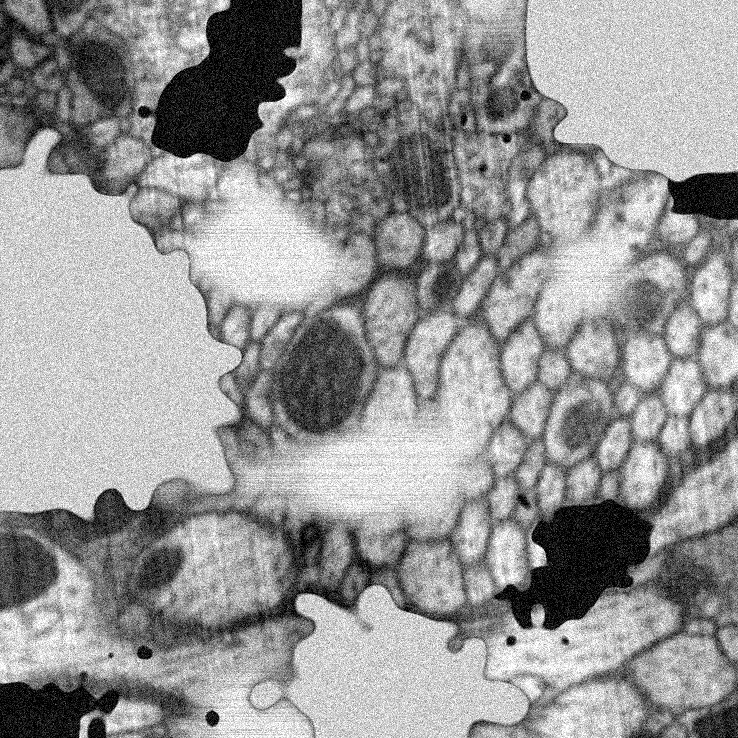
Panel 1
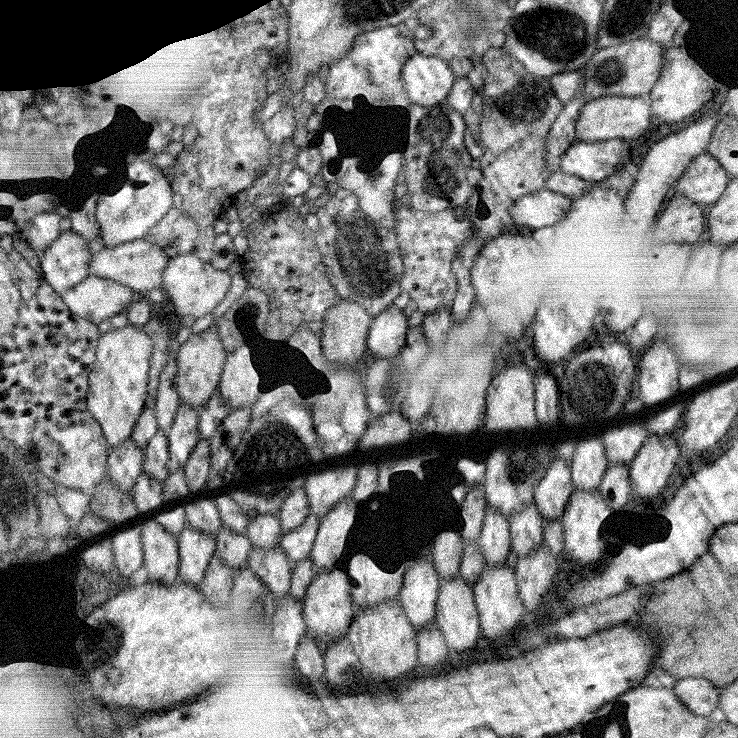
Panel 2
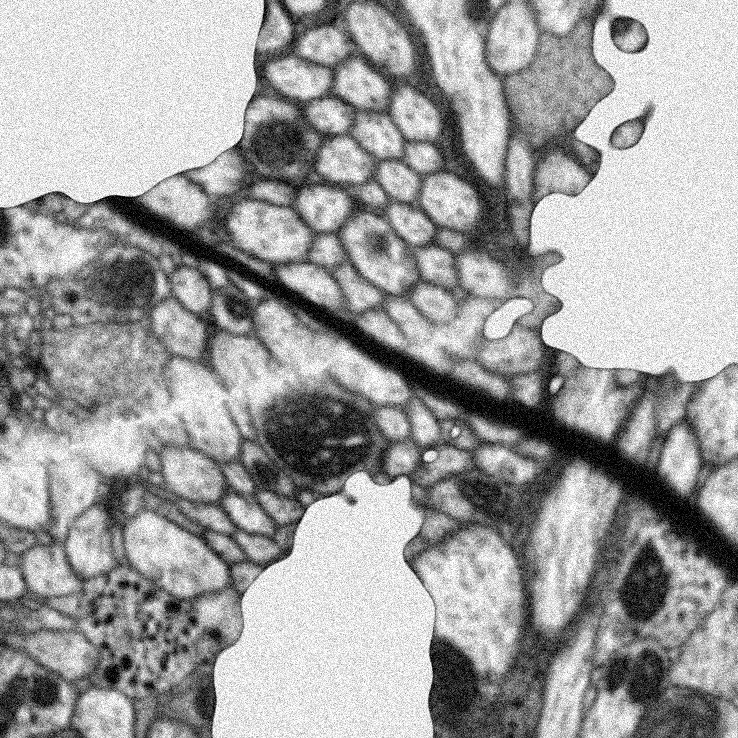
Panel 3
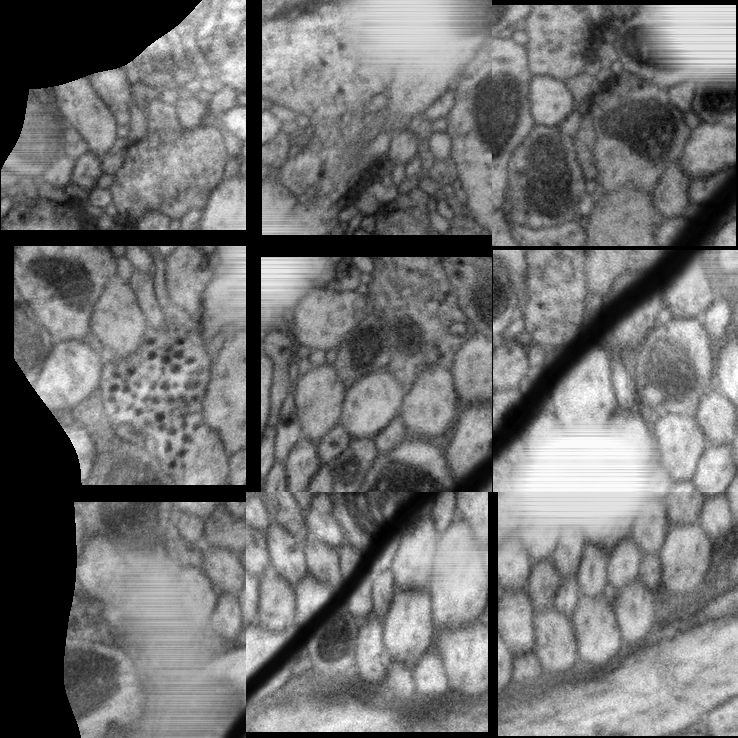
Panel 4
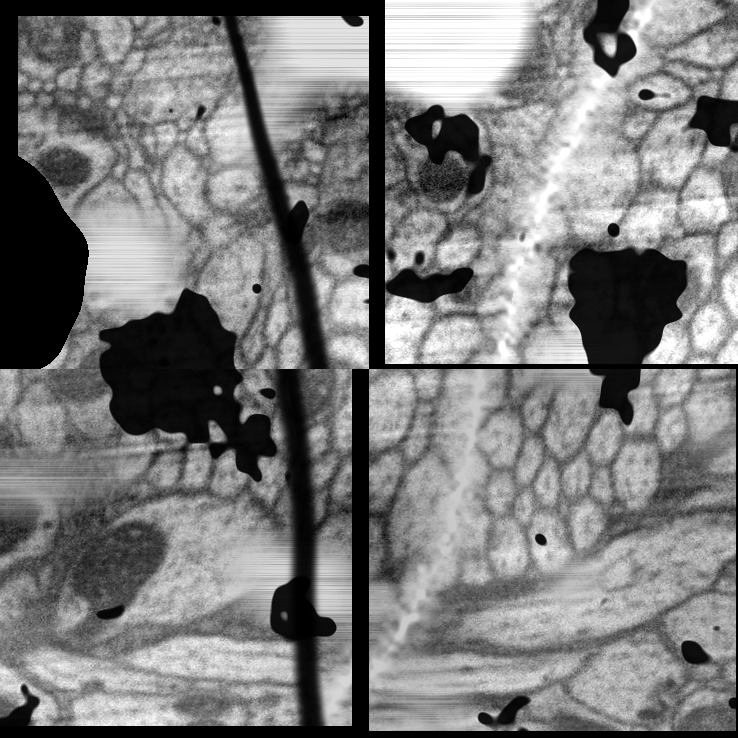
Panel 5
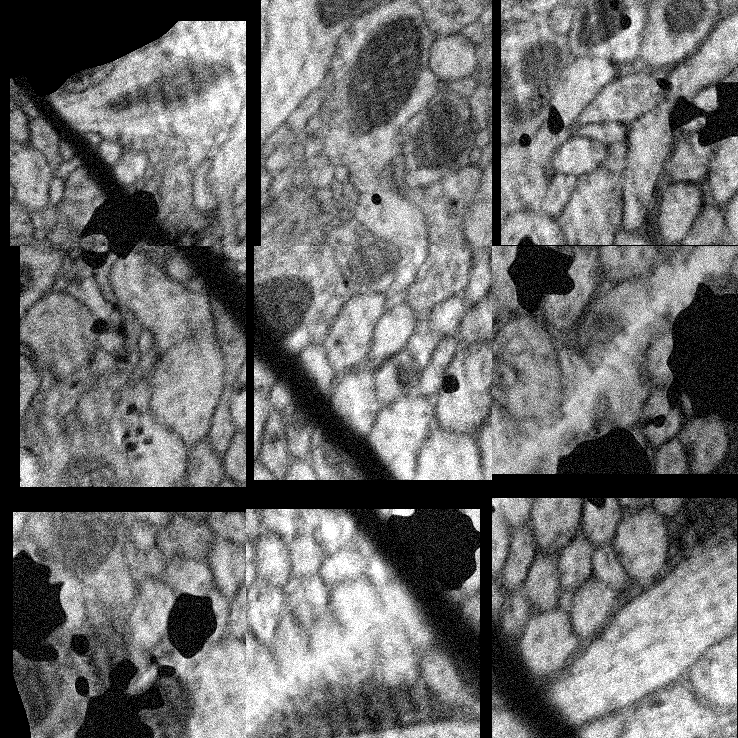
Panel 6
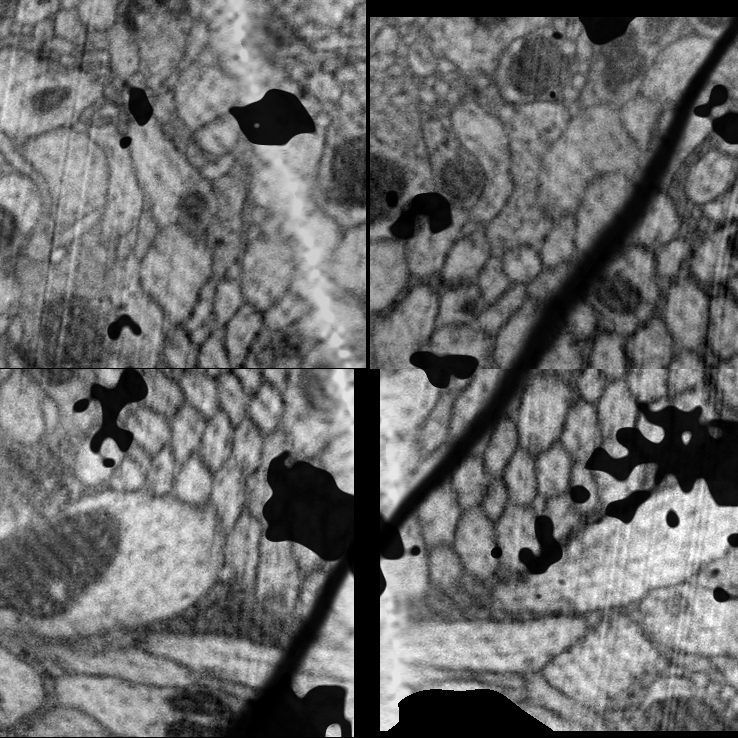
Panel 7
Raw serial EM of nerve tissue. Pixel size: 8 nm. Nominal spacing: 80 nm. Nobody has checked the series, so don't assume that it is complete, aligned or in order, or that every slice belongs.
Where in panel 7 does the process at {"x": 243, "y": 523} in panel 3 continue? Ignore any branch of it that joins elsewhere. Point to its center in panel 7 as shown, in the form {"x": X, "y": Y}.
{"x": 239, "y": 334}

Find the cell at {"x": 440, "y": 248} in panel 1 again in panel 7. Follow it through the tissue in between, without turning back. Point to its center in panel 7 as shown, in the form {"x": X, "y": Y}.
{"x": 469, "y": 255}

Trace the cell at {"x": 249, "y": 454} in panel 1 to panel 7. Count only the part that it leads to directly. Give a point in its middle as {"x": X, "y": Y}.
{"x": 246, "y": 454}

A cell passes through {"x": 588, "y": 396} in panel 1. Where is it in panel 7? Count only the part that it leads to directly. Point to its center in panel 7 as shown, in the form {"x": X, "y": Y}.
{"x": 543, "y": 410}

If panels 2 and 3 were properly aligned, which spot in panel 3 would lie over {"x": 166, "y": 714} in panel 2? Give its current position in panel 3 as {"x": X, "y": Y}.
{"x": 526, "y": 609}

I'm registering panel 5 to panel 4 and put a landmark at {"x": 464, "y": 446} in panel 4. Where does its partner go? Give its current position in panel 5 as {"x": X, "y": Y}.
{"x": 393, "y": 307}

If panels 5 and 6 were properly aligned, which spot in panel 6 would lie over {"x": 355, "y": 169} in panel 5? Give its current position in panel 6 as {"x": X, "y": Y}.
{"x": 272, "y": 249}

